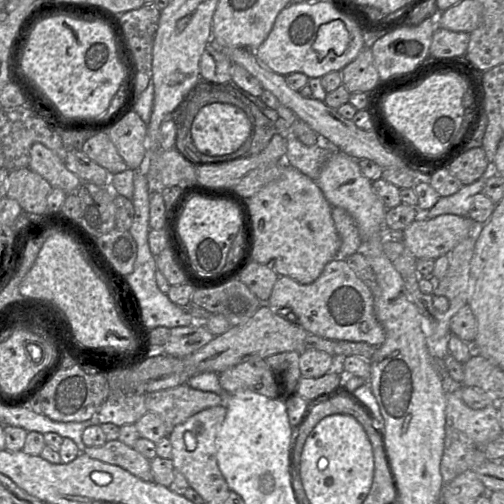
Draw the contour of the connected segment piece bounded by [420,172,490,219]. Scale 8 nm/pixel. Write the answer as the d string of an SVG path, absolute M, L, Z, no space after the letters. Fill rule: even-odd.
M486 172L481 178L469 185L463 185L458 192L447 197L440 197L437 203L428 211L420 211L421 216L427 219L435 218L443 214L454 214L467 217L474 196L482 193L490 172Z

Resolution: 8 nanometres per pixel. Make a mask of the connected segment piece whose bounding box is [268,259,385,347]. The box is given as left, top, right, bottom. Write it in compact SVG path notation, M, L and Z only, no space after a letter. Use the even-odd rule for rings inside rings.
M345 259L327 263L320 276L310 284L279 276L268 304L271 308L289 308L308 334L332 341L365 342L375 347L385 340L385 331L374 311L374 295Z

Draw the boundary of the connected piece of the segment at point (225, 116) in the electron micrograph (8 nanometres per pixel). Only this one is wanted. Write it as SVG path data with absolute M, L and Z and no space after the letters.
M212 103L195 116L191 136L195 147L208 156L236 152L251 134L251 122L244 110L229 103Z

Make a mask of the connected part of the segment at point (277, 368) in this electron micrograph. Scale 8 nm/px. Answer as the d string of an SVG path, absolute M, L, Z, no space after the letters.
M291 351L271 355L264 359L280 387L281 397L287 398L296 394L298 381L302 377L299 368L299 357L299 352Z

